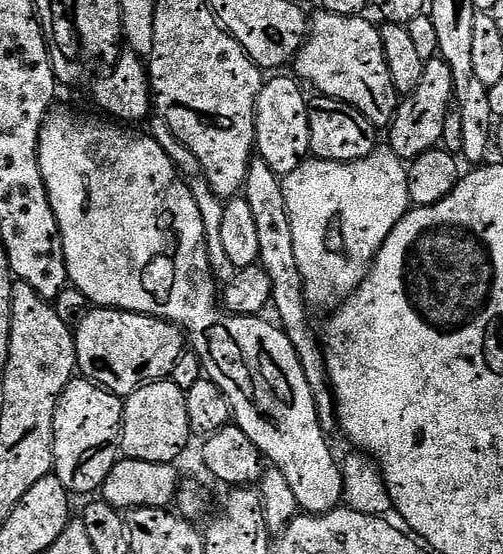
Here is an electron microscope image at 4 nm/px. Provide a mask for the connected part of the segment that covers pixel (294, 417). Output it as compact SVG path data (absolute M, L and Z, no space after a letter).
M53 108L42 123L38 139L38 163L42 171L42 179L46 183L50 207L54 211L62 235L66 271L71 288L73 290L76 288L86 300L92 301L88 303L93 306L125 309L131 313L145 313L180 326L186 334L186 341L191 352L193 349L200 356L200 365L208 372L205 373L207 380L214 382L226 395L232 408L234 424L242 431L246 431L254 447L258 447L265 458L282 471L290 483L290 488L294 491L299 508L304 513L317 515L337 508L344 499L344 470L338 457L336 461L327 439L324 438L327 437L326 431L320 426L314 395L310 391L310 383L306 383L306 371L302 371L302 363L298 359L294 343L290 343L290 339L279 324L271 325L270 322L263 321L265 319L263 316L237 317L222 308L218 300L218 285L216 289L216 281L212 278L212 265L208 262L208 241L204 238L204 217L200 214L200 205L196 202L195 195L188 190L189 182L177 174L176 166L169 162L165 151L147 132L131 133L128 130L131 128L121 127L115 120L100 117L91 117L88 113L75 113L72 109Z

